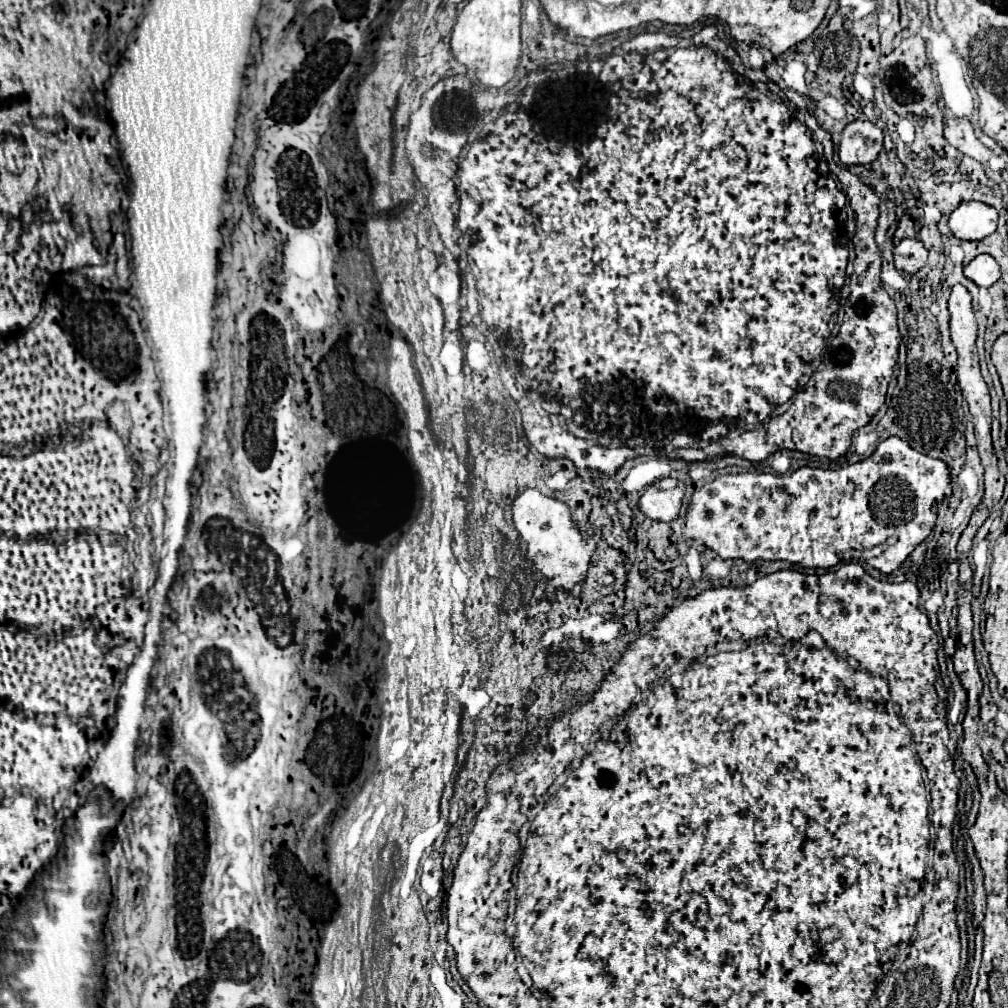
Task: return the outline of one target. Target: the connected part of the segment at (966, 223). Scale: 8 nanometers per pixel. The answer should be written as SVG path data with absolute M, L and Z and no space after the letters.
M961 202L949 218L949 228L959 240L983 240L997 230L997 210L983 202Z

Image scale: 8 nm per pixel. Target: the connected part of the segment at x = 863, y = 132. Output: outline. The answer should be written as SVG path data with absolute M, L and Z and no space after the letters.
M869 120L849 122L841 132L839 158L843 164L871 164L883 148L883 132Z

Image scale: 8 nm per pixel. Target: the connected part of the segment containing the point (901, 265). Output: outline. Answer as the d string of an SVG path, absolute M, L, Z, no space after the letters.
M907 238L897 244L897 248L893 250L893 256L895 256L897 270L901 270L905 274L915 274L927 262L927 248L923 246L921 240Z

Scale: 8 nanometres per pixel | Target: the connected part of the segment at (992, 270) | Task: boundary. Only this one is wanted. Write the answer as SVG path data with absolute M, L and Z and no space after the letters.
M979 254L965 266L965 276L971 282L975 282L979 288L991 288L999 280L1001 272L999 272L999 264L993 260L993 256Z

